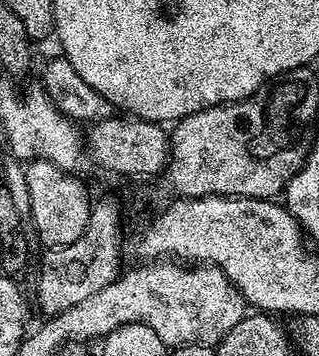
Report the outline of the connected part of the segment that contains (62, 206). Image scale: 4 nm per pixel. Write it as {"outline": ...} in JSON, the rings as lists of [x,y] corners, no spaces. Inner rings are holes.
{"outline":[[[32,160],[26,165],[26,169],[31,207],[29,223],[35,227],[40,242],[44,244],[42,247],[50,250],[77,242],[89,222],[93,207],[93,200],[87,197],[86,186],[78,180],[80,177],[48,160]]]}

